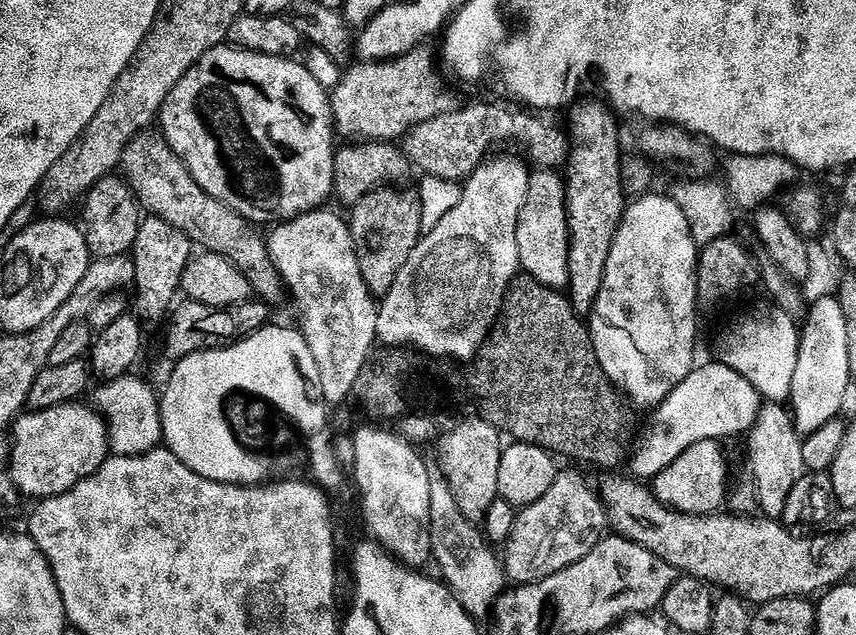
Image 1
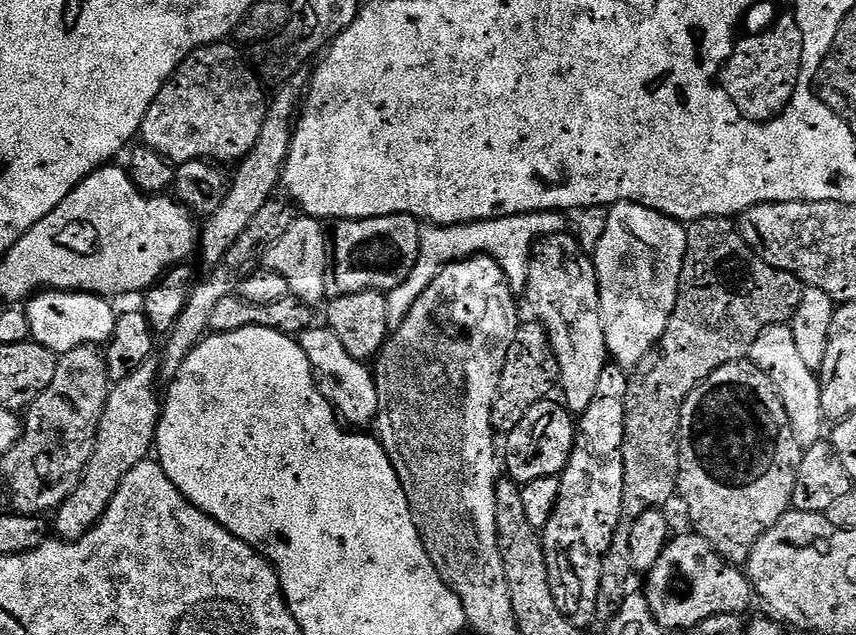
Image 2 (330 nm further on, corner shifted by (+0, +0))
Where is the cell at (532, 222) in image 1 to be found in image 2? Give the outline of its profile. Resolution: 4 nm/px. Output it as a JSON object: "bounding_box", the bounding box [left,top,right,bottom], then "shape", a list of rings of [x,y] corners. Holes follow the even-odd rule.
{"bounding_box":[526,235,610,414],"shape":[[[575,235],[546,236],[533,248],[526,289],[527,296],[528,304],[532,307],[533,314],[536,315],[533,317],[543,325],[554,356],[557,358],[560,371],[558,388],[560,392],[564,391],[563,403],[570,413],[581,414],[593,401],[598,378],[601,377],[603,368],[610,363],[610,357],[606,346],[606,334],[602,330],[600,283],[596,277],[596,265],[593,257],[582,250]]]}

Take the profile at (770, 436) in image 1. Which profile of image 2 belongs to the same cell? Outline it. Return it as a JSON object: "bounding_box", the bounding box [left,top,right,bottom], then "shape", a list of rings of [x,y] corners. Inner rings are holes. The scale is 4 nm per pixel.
{"bounding_box":[747,324,826,449],"shape":[[[779,324],[778,326],[770,326],[766,330],[762,330],[762,334],[758,334],[754,346],[750,346],[747,359],[751,360],[753,364],[757,364],[770,378],[772,385],[775,386],[776,393],[782,398],[784,409],[786,410],[786,418],[790,418],[790,426],[794,430],[794,438],[798,440],[800,448],[805,449],[821,443],[826,421],[822,414],[820,377],[817,373],[810,370],[810,366],[806,366],[806,361],[800,356],[798,346],[794,342],[794,334],[791,327],[788,324]]]}

